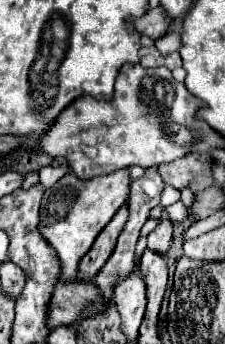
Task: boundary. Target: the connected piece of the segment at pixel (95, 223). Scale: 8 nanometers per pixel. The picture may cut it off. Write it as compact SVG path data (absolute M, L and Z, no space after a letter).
M128 168L90 180L80 180L72 172L68 172L52 188L44 192L40 208L40 232L58 252L64 278L72 280L76 276L78 260L90 250L100 230L112 220L118 208L128 202L128 196L130 196Z

